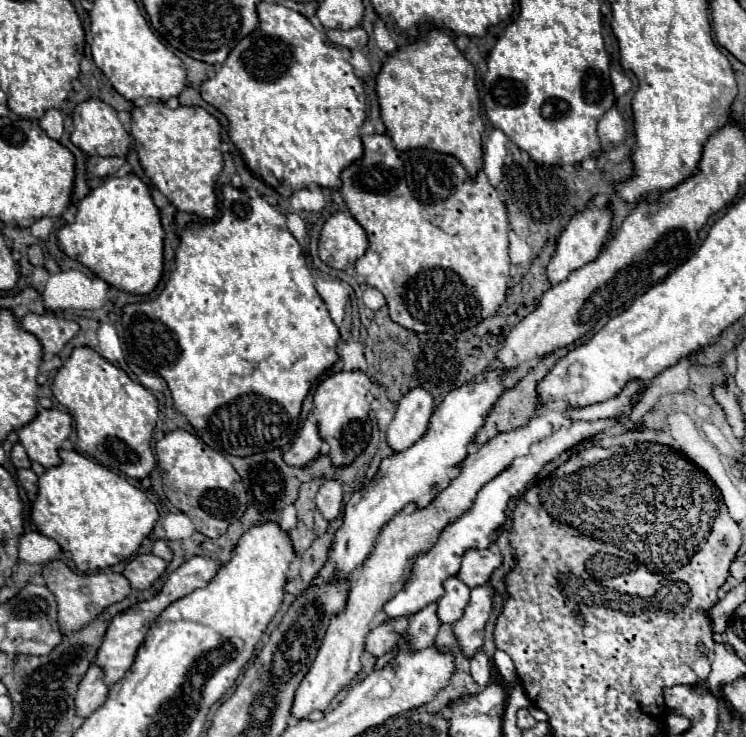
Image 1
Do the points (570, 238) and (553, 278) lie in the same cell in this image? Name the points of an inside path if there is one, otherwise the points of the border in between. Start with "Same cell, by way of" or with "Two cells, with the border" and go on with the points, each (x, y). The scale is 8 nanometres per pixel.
Same cell, by way of (564, 259)

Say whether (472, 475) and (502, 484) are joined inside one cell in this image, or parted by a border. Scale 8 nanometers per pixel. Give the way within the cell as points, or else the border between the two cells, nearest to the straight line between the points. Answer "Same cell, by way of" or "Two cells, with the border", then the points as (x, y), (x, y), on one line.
Two cells, with the border (472, 504), (481, 487), (484, 487), (485, 483), (496, 478), (501, 471), (506, 470), (515, 460)

